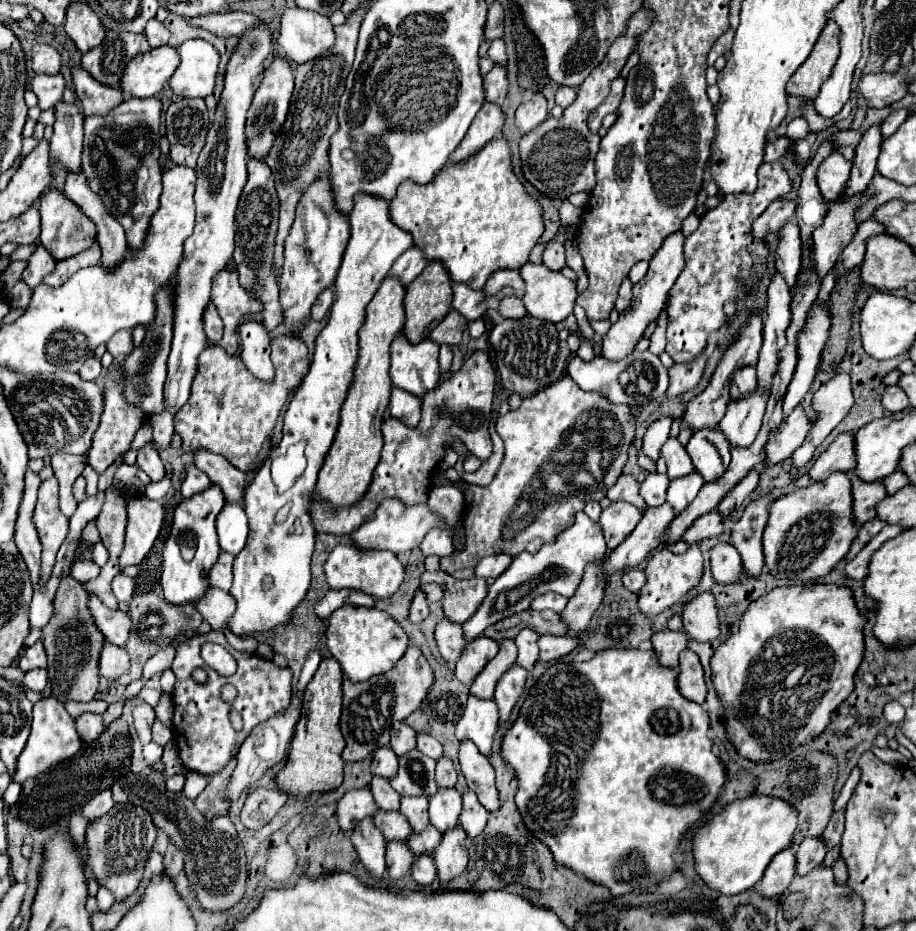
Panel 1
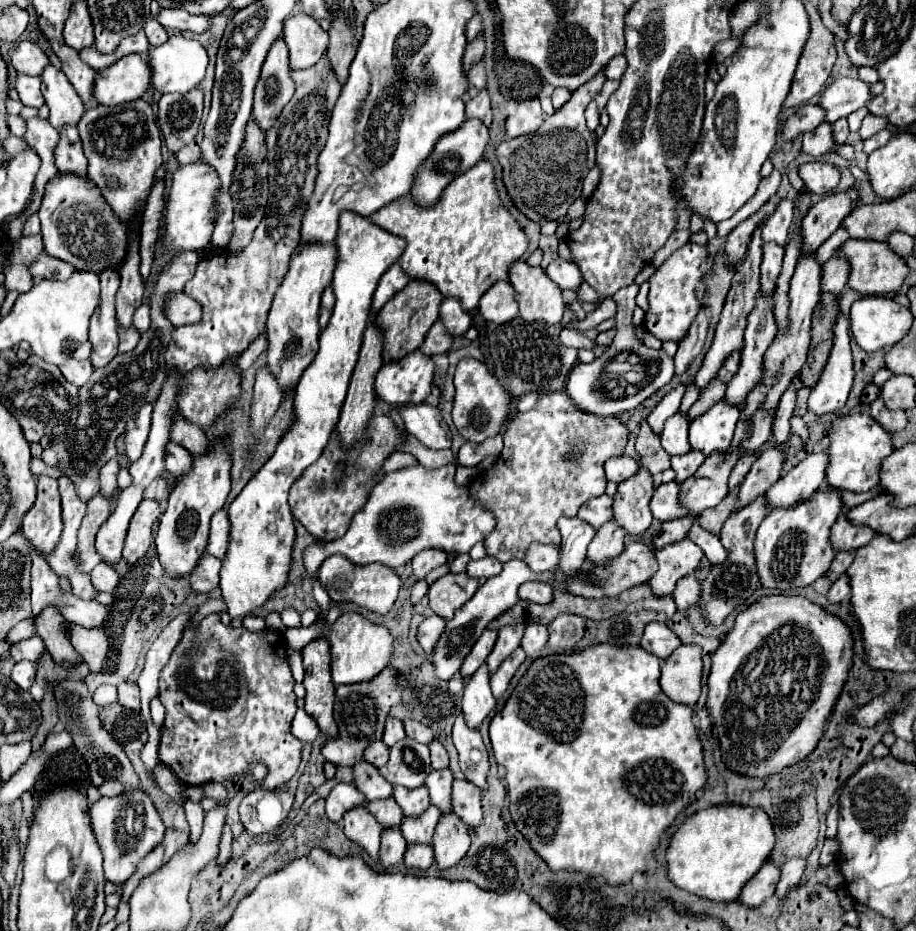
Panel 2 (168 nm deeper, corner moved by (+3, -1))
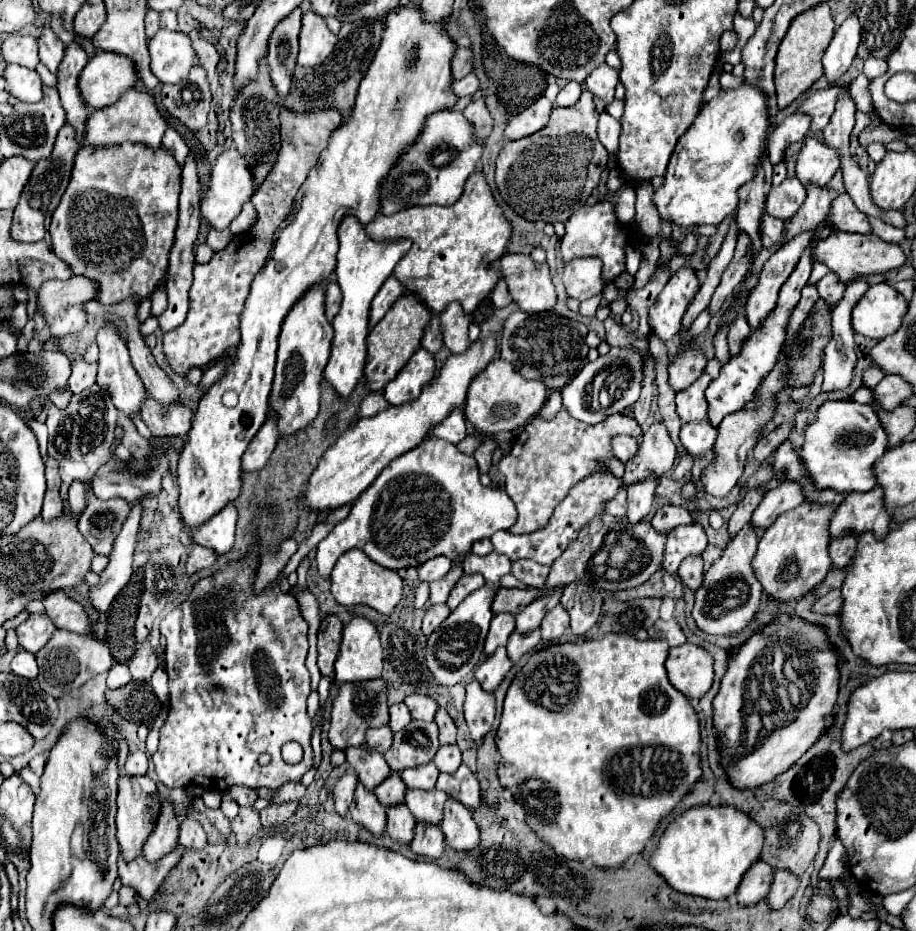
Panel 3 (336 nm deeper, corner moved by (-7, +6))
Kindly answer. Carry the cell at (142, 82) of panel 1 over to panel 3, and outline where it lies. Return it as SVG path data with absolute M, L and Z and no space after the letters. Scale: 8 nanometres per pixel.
M95 53L79 75L79 93L91 109L113 105L119 95L135 85L131 61L123 55Z

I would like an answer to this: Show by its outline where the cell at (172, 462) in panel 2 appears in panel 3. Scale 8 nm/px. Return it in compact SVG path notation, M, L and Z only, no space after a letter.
M145 395L141 409L141 417L155 437L187 437L191 429L193 411L183 403L163 405L151 395Z

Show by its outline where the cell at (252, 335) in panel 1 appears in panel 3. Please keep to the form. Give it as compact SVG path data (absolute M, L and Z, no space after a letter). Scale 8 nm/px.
M269 415L265 425L259 429L259 433L255 435L255 439L249 443L247 451L241 457L241 465L243 471L261 471L263 465L267 463L269 455L273 453L277 445L277 435L275 435L275 415Z

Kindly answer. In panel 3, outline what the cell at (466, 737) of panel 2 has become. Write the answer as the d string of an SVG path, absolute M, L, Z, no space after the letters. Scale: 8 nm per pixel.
M477 679L471 681L465 691L465 721L473 741L481 741L495 719L495 697L493 693L485 691Z

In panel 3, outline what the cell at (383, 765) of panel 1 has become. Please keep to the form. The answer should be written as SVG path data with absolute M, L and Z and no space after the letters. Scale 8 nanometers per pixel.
M383 725L383 727L375 727L375 729L369 729L367 733L365 733L365 743L371 747L371 749L375 749L375 751L379 751L379 753L385 753L389 747L391 747L391 729L387 727L387 725Z

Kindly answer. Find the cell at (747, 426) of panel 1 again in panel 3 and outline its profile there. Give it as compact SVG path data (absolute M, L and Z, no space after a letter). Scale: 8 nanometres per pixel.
M815 231L799 233L765 261L759 283L751 289L749 301L745 307L751 327L759 327L759 323L771 313L771 307L775 307L775 299L781 285L793 273L793 269L801 259L801 253L809 247L813 237L815 237Z

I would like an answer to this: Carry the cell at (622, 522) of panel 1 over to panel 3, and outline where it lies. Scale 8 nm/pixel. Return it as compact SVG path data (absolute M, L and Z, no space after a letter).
M655 423L647 429L647 433L639 441L639 449L635 457L631 457L625 463L625 485L631 485L635 479L649 475L655 471L655 475L663 477L673 465L677 457L677 447L669 437L669 431L663 423Z

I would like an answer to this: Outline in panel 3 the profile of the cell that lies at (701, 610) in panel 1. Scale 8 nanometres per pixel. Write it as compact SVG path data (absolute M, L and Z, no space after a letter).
M701 555L683 559L683 563L677 569L677 575L683 579L683 583L689 589L693 589L693 591L699 589L699 583L703 583L703 559L701 559Z

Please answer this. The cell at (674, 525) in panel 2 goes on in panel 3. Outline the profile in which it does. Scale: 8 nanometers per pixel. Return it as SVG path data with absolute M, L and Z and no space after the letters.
M669 503L669 505L663 505L663 507L657 509L657 513L651 519L651 523L653 523L653 527L657 531L665 531L667 533L667 531L671 531L671 529L675 529L679 525L693 523L693 519L691 519L691 515L689 515L689 511L685 507Z

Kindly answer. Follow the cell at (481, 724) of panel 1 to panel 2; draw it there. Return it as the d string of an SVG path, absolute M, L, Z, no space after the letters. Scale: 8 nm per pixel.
M483 664L467 682L463 692L463 716L465 724L473 730L481 726L481 722L495 710L495 698L489 690L489 674Z

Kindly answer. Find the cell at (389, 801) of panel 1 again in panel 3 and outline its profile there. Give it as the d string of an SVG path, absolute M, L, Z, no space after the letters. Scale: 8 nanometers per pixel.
M367 745L347 747L345 755L347 755L347 763L351 765L351 769L355 769L355 773L359 775L359 781L369 791L375 789L391 773L383 755L379 755L377 751L371 751L371 747Z

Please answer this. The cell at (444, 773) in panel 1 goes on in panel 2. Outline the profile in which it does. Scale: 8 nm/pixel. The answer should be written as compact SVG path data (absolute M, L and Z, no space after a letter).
M433 740L433 742L429 744L429 748L431 748L431 764L433 764L433 768L435 768L435 770L447 768L447 766L449 766L449 756L447 756L445 748L443 748L437 740Z

